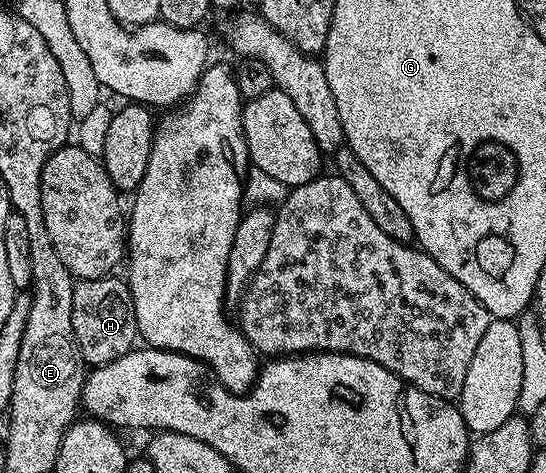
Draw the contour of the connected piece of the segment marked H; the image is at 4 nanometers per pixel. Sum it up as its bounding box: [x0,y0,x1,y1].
[71,276,139,367]

